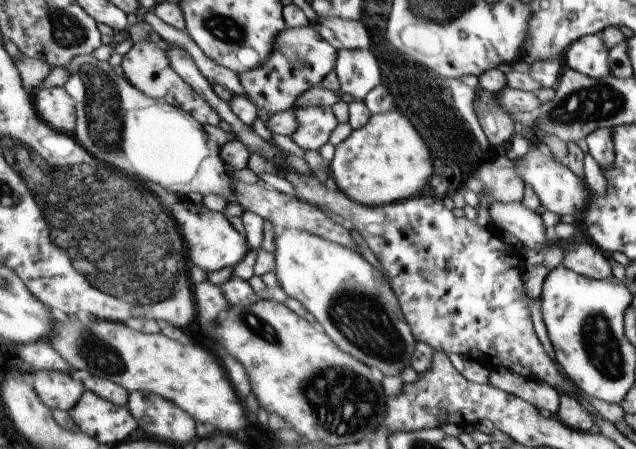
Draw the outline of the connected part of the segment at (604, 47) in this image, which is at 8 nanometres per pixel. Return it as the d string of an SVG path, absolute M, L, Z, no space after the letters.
M601 34L586 35L570 45L564 54L565 65L593 79L608 78L613 75L610 49Z

